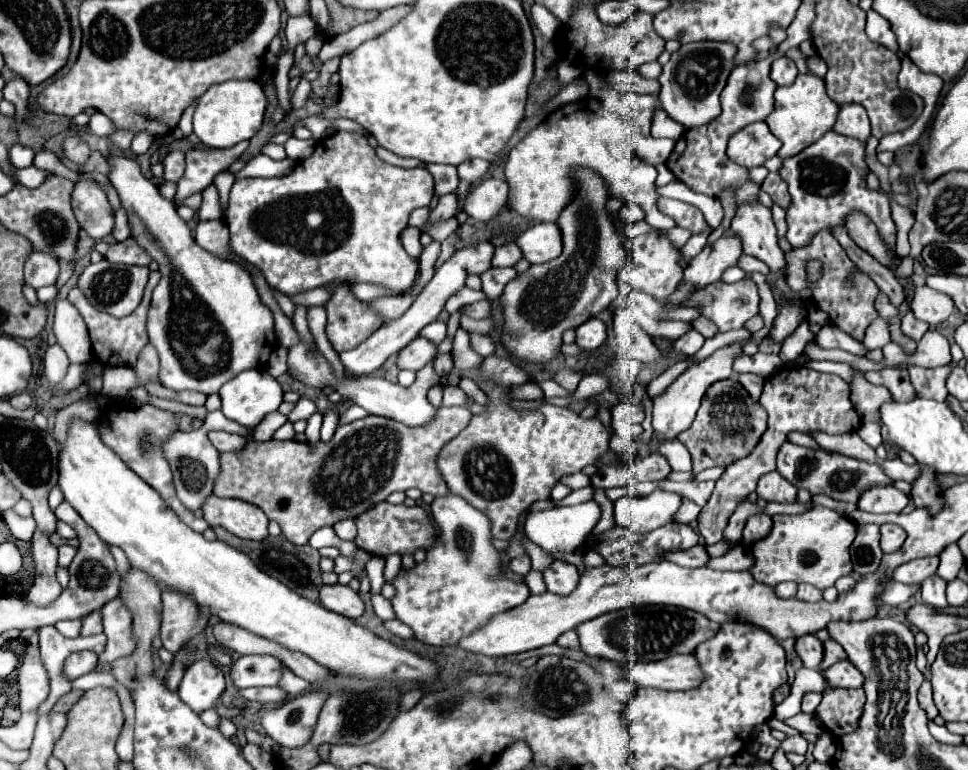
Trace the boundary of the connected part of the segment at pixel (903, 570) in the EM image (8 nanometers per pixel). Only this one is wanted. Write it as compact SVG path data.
M930 556L930 558L916 558L912 562L906 562L904 566L900 566L900 570L896 570L896 578L898 582L906 582L906 584L916 584L922 582L926 578L930 578L938 568L938 556Z

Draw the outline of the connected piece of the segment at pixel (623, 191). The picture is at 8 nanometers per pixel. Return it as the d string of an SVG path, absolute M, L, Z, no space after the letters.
M586 96L578 102L566 104L556 112L548 114L542 124L528 132L528 136L518 142L506 162L506 182L510 184L512 210L534 222L556 222L560 210L574 194L574 182L570 180L570 170L574 166L590 166L608 184L610 196L622 196L624 200L644 208L646 222L658 230L670 230L676 222L658 210L658 192L654 188L656 168L648 166L636 154L618 140L618 116L606 110L598 112L602 104Z

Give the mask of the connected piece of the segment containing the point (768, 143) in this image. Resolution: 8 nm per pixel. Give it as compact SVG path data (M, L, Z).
M756 122L730 138L728 158L744 168L762 166L768 158L776 156L780 146L782 142L768 130L766 122Z

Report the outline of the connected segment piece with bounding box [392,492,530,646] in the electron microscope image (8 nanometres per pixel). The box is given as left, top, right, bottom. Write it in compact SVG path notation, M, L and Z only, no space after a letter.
M458 494L434 498L432 516L440 528L438 544L426 552L426 560L414 570L396 576L396 596L392 606L396 618L414 630L416 640L432 646L456 644L464 634L480 628L492 614L514 608L530 596L526 584L510 582L500 576L500 554L490 544L490 522L480 510L470 506Z

